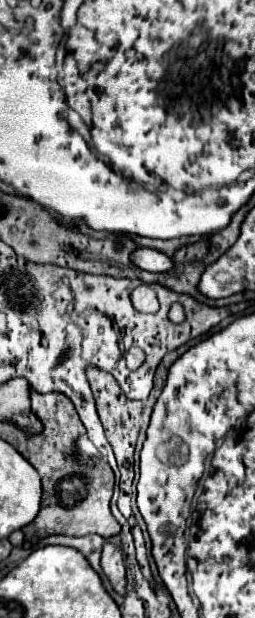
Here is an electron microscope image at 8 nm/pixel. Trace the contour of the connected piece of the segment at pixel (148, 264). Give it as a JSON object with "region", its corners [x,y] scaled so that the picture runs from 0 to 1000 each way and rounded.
{"region":[[[537,400],[514,409],[514,429],[545,432],[561,439],[592,439],[592,442],[639,442],[639,439],[663,439],[678,432],[678,419],[663,419],[655,413],[608,406],[608,403]]]}

